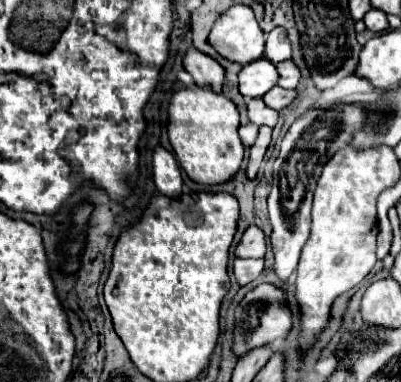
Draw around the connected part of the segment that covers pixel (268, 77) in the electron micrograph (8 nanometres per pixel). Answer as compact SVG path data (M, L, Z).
M266 58L254 60L240 70L238 82L240 82L240 94L242 96L262 98L278 82L276 66L272 62L268 62Z

